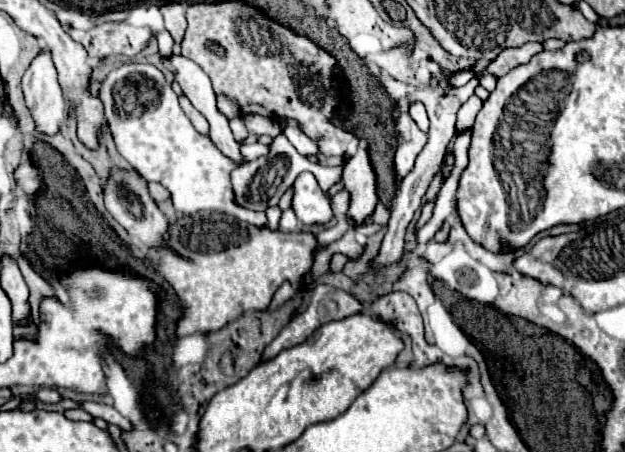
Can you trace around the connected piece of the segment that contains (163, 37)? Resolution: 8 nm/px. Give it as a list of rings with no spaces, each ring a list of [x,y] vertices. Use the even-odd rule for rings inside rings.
[[[159,31],[159,33],[157,33],[157,41],[159,41],[161,55],[171,55],[171,49],[173,49],[173,37],[169,35],[169,31]]]

